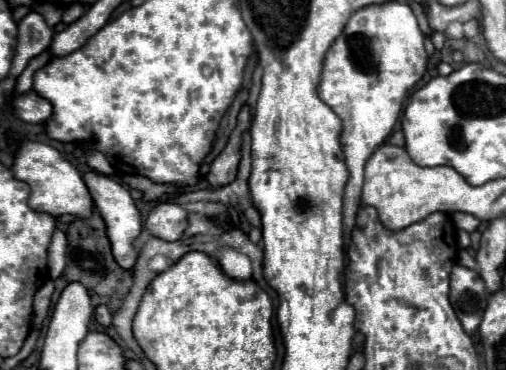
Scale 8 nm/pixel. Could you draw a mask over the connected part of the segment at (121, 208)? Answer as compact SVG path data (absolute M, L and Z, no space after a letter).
M89 172L89 174L85 174L83 178L85 178L85 184L87 184L87 188L89 188L91 196L93 196L95 208L99 210L101 218L105 220L107 238L109 238L109 242L111 242L111 252L113 252L115 262L117 262L123 270L133 272L135 262L137 262L137 256L139 256L139 252L135 250L135 240L141 236L141 230L143 230L139 208L135 206L131 194L129 194L119 182L115 182L113 178L101 176L101 174L95 174L95 172Z

